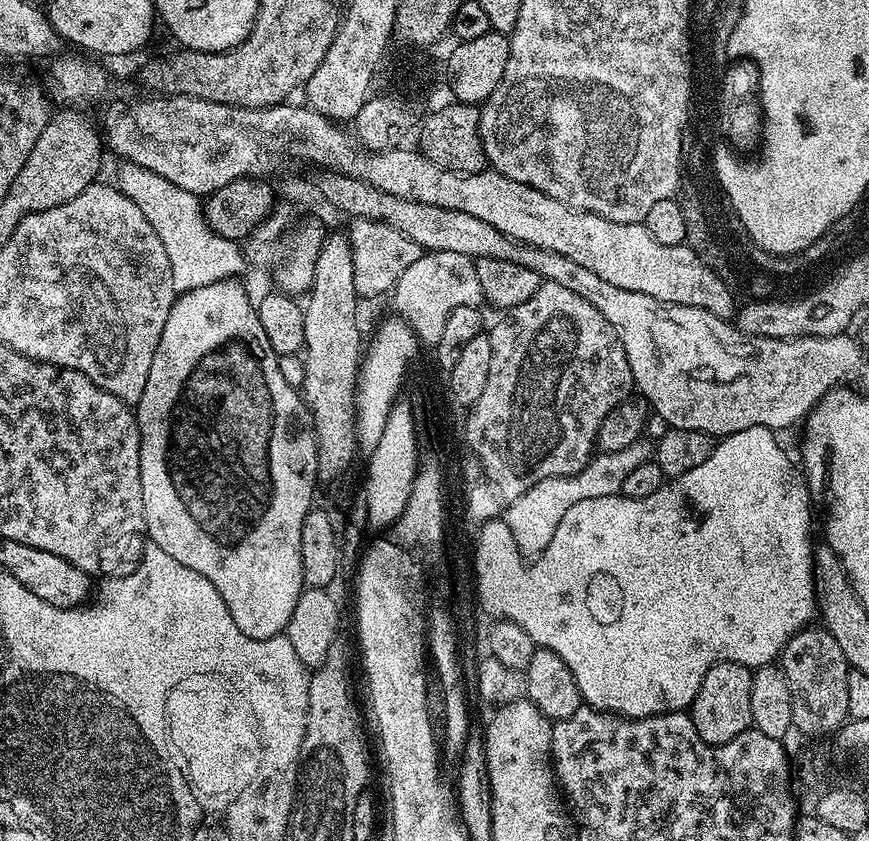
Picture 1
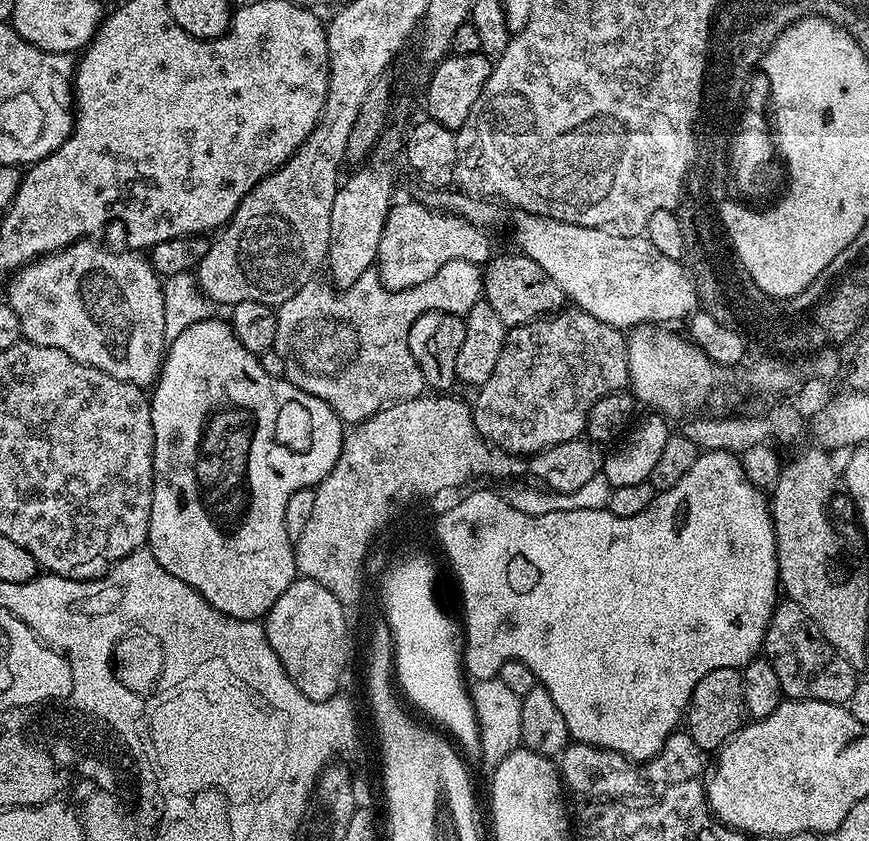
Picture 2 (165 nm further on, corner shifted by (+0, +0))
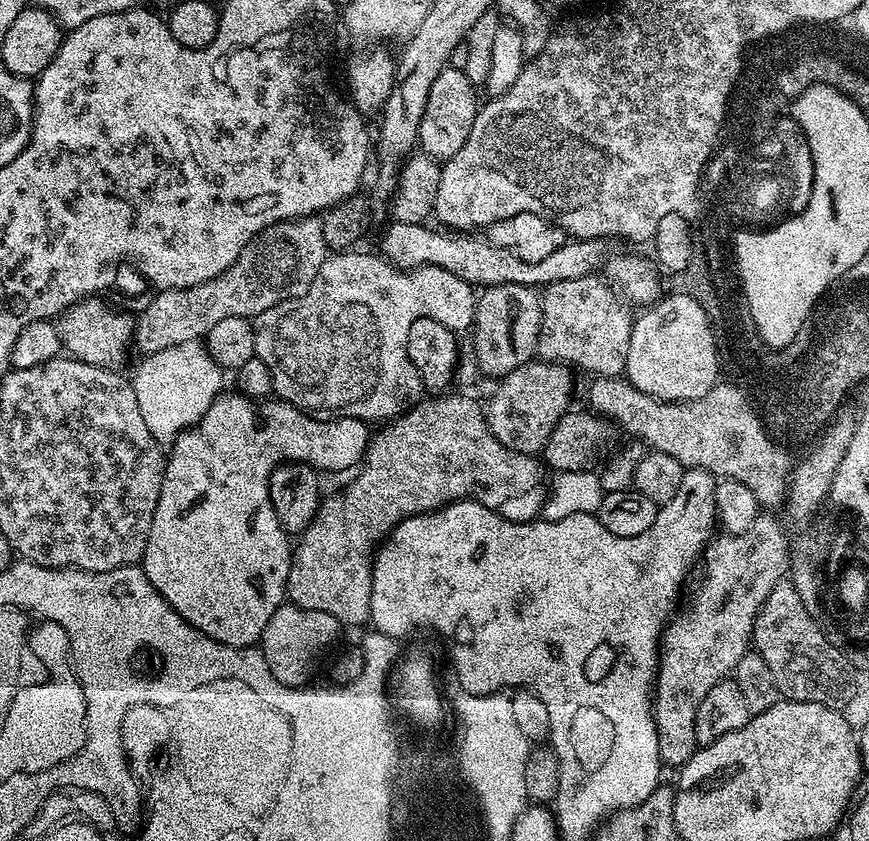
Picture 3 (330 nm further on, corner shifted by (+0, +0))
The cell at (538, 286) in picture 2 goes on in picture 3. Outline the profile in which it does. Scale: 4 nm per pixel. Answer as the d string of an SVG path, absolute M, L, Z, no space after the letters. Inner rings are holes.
M593 274L570 278L543 289L544 317L540 323L538 356L549 362L580 367L592 372L588 374L593 377L620 376L626 366L626 352L630 350L634 312L611 283L598 277Z

